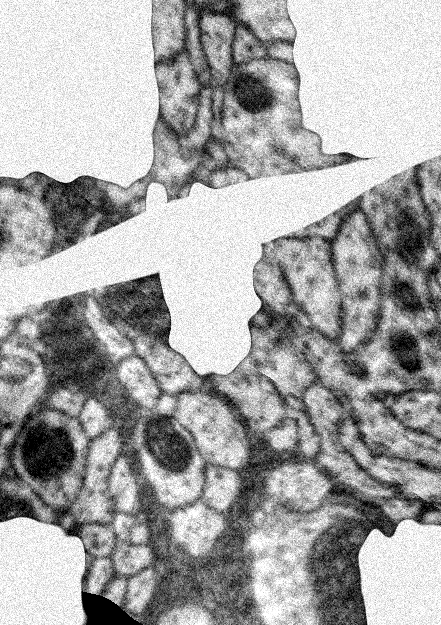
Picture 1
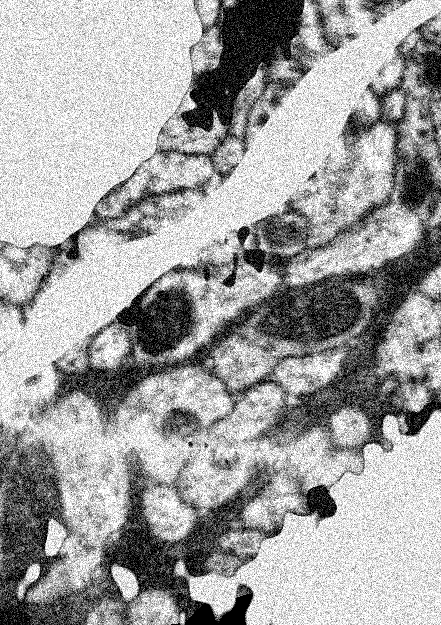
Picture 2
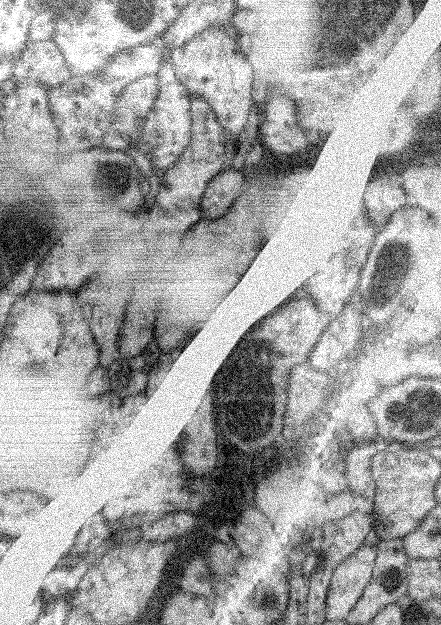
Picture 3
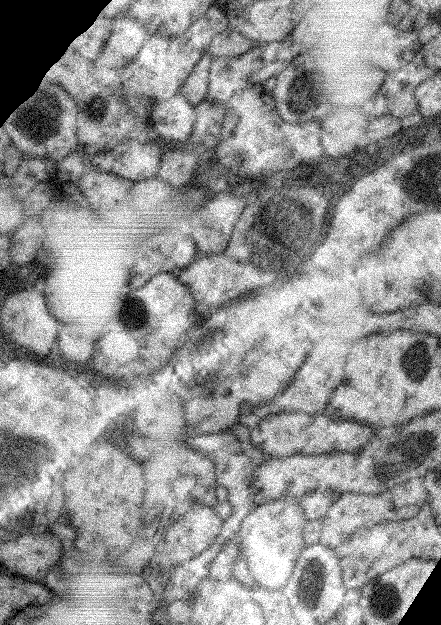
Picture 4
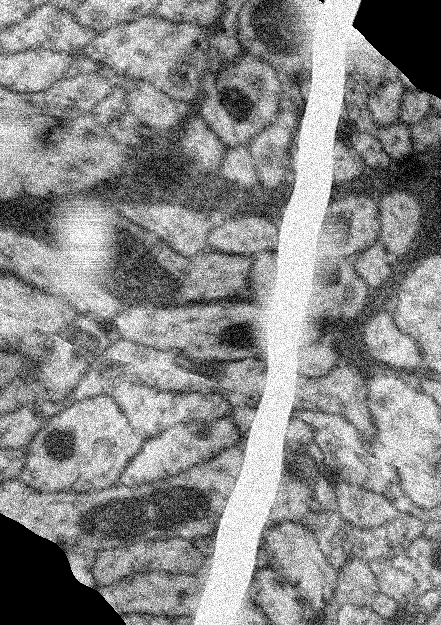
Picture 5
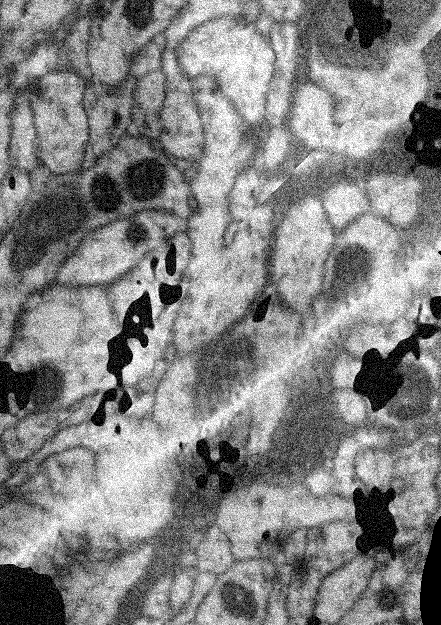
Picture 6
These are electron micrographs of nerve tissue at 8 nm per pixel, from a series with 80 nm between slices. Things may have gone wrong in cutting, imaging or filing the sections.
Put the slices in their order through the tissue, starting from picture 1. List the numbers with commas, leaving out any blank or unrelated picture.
1, 6, 3, 5, 2, 4

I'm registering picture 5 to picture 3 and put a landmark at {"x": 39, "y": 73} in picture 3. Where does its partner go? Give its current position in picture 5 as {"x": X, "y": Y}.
{"x": 347, "y": 586}

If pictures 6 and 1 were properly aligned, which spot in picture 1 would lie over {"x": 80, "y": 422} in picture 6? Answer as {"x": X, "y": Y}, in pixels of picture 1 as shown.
{"x": 213, "y": 135}

